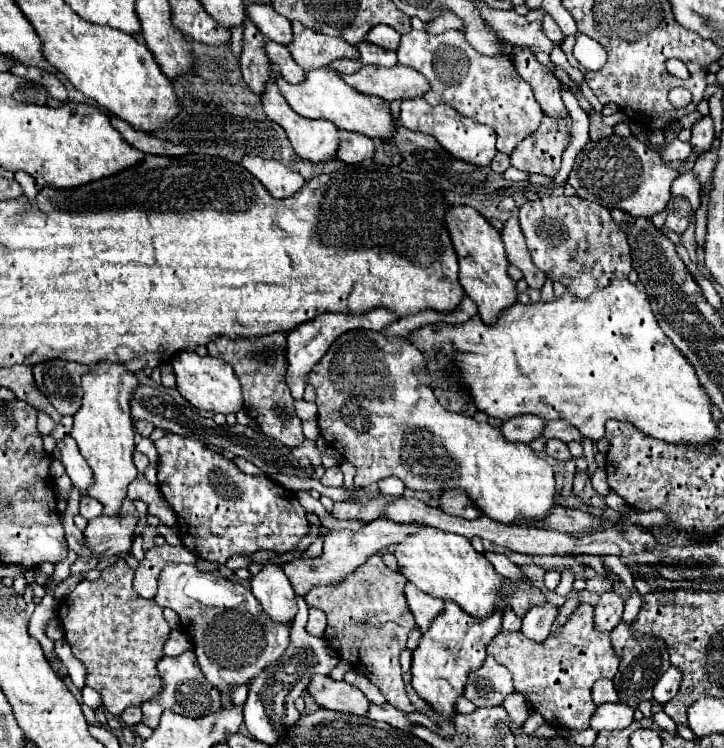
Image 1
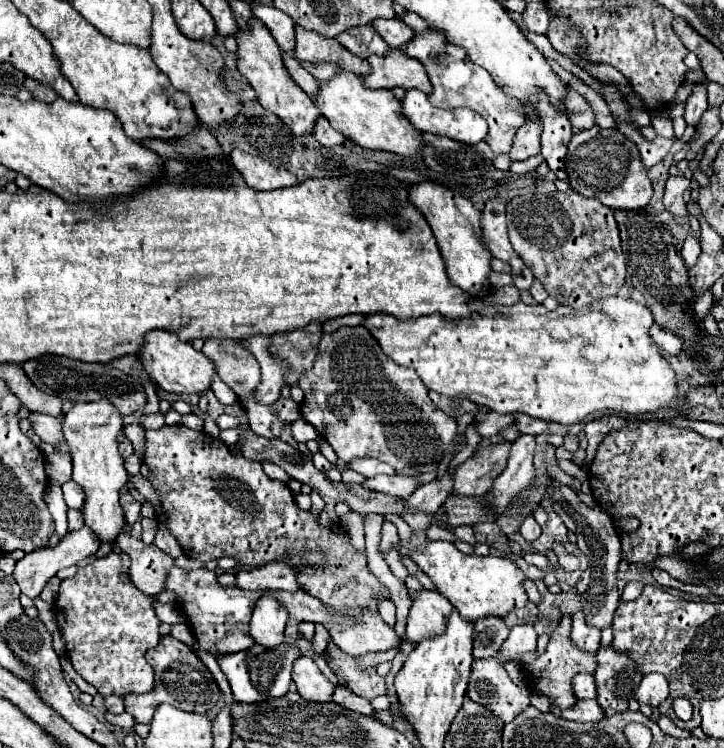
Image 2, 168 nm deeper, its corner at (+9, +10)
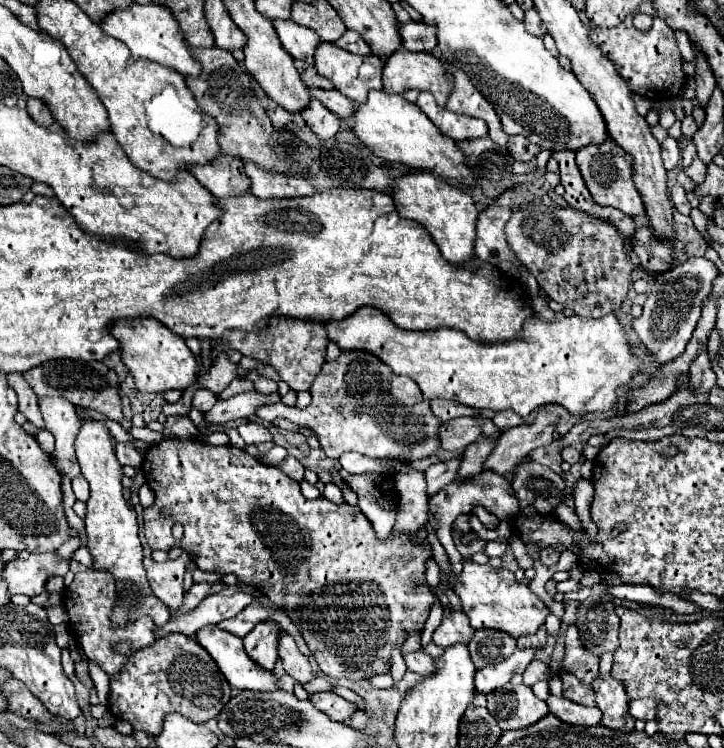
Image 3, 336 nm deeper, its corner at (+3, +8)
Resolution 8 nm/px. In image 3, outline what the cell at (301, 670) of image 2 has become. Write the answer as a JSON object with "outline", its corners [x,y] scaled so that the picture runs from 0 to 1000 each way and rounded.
{"outline":[[[391,841],[385,844],[383,870],[385,870],[385,878],[391,884],[391,894],[394,894],[396,902],[410,908],[413,913],[424,913],[424,910],[430,910],[435,905],[432,897],[430,897],[427,881],[410,868],[407,854],[399,846],[394,846]]]}

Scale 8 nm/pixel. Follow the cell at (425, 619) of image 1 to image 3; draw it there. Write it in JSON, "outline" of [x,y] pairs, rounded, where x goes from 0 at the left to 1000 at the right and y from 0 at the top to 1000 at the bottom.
{"outline":[[[623,817],[620,825],[612,825],[609,836],[604,838],[601,849],[598,849],[598,860],[617,868],[623,862],[640,860],[645,862],[653,852],[656,841],[648,836],[648,828],[640,817]]]}

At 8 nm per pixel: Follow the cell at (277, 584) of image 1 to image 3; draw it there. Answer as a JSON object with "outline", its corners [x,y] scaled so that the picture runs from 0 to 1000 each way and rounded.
{"outline":[[[366,830],[336,852],[336,862],[341,876],[358,892],[363,892],[366,897],[377,897],[383,886],[383,854],[385,854],[385,836],[380,830]]]}

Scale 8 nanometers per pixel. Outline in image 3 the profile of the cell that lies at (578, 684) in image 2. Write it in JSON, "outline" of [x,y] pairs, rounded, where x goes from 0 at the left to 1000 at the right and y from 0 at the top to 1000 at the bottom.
{"outline":[[[775,900],[775,910],[778,910],[780,934],[808,943],[808,945],[822,945],[822,929],[819,929],[816,918],[800,913],[800,908],[789,900]]]}

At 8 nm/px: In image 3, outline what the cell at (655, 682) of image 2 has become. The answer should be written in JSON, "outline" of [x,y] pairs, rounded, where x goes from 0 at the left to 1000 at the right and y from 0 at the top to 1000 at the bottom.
{"outline":[[[877,934],[869,940],[869,956],[874,961],[899,964],[905,959],[905,934]]]}

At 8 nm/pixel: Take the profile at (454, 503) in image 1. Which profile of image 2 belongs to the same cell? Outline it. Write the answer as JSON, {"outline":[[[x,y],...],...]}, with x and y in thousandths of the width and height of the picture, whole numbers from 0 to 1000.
{"outline":[[[675,595],[664,598],[664,611],[651,611],[631,624],[626,635],[628,664],[667,664],[678,651],[684,638],[698,627],[703,611],[703,595]]]}

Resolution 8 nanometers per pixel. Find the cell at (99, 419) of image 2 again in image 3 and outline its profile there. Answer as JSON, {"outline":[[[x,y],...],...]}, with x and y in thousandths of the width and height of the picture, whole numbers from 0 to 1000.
{"outline":[[[120,563],[112,568],[112,576],[104,587],[104,603],[112,622],[115,638],[126,648],[126,664],[120,670],[120,689],[117,689],[117,710],[120,710],[120,734],[128,747],[128,761],[148,763],[156,769],[162,782],[162,803],[151,822],[153,836],[175,838],[186,828],[195,828],[198,822],[209,825],[217,838],[228,836],[236,825],[236,817],[228,811],[225,803],[220,803],[200,769],[198,758],[198,734],[195,723],[189,718],[189,694],[184,680],[170,667],[170,651],[167,651],[167,619],[159,611],[159,584],[151,579],[142,563]]]}

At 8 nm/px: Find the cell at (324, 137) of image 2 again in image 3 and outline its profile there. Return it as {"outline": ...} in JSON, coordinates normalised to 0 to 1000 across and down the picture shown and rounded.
{"outline":[[[430,132],[424,146],[416,148],[416,156],[419,162],[430,170],[430,175],[443,183],[443,186],[454,186],[454,183],[463,183],[465,175],[471,172],[471,159],[463,156],[443,135],[438,132]]]}

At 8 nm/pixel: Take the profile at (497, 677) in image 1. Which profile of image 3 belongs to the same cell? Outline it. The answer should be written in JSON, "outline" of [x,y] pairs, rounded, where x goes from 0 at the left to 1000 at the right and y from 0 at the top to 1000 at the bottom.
{"outline":[[[706,912],[684,929],[673,929],[673,951],[684,959],[692,977],[725,975],[758,953],[756,940],[739,932],[733,918]]]}

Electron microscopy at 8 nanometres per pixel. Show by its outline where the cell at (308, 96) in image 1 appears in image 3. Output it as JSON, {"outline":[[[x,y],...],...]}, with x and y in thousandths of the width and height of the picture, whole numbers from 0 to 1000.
{"outline":[[[512,122],[507,135],[488,151],[488,178],[526,213],[557,218],[570,226],[595,229],[612,239],[631,239],[642,247],[656,247],[640,202],[631,191],[612,180],[601,167],[579,148],[573,138],[559,135],[554,127],[537,127],[532,122]]]}

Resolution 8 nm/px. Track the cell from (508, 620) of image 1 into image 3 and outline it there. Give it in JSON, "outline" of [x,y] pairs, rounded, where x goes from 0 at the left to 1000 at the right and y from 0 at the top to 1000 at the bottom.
{"outline":[[[662,841],[648,857],[648,876],[659,894],[692,886],[695,881],[706,878],[711,868],[714,868],[711,854],[706,854],[706,849],[695,849],[695,844],[689,846],[678,841]]]}

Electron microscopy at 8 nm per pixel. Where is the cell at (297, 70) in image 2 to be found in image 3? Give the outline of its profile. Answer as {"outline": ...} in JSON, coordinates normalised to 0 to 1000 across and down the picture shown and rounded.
{"outline":[[[430,119],[427,122],[430,130],[441,132],[454,148],[460,148],[468,159],[482,159],[490,148],[490,138],[485,132],[479,132],[474,124],[468,124],[465,119],[457,119],[457,122],[446,122],[446,119]]]}

